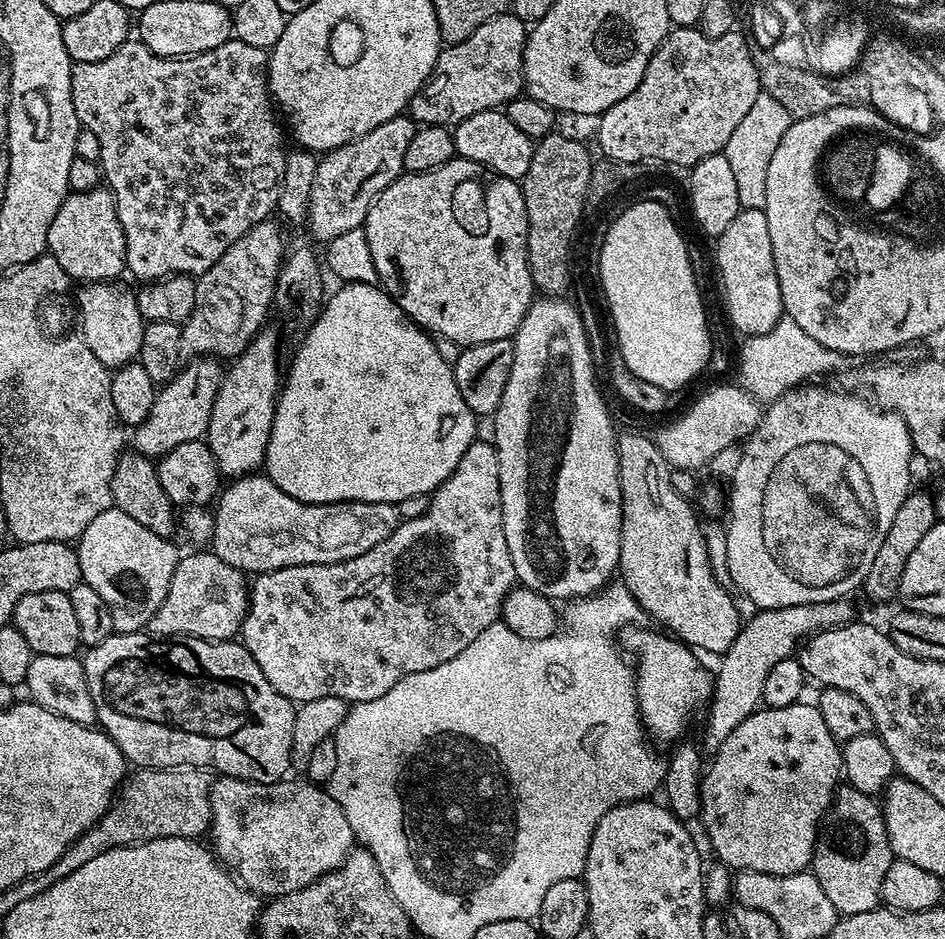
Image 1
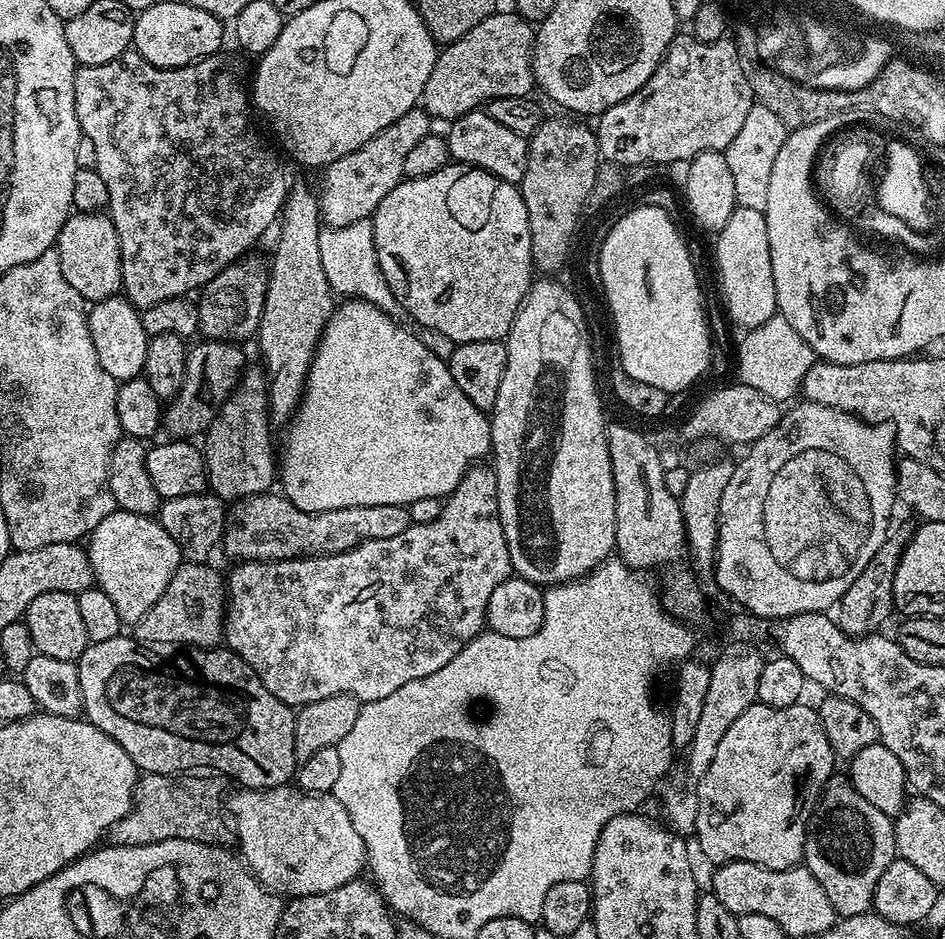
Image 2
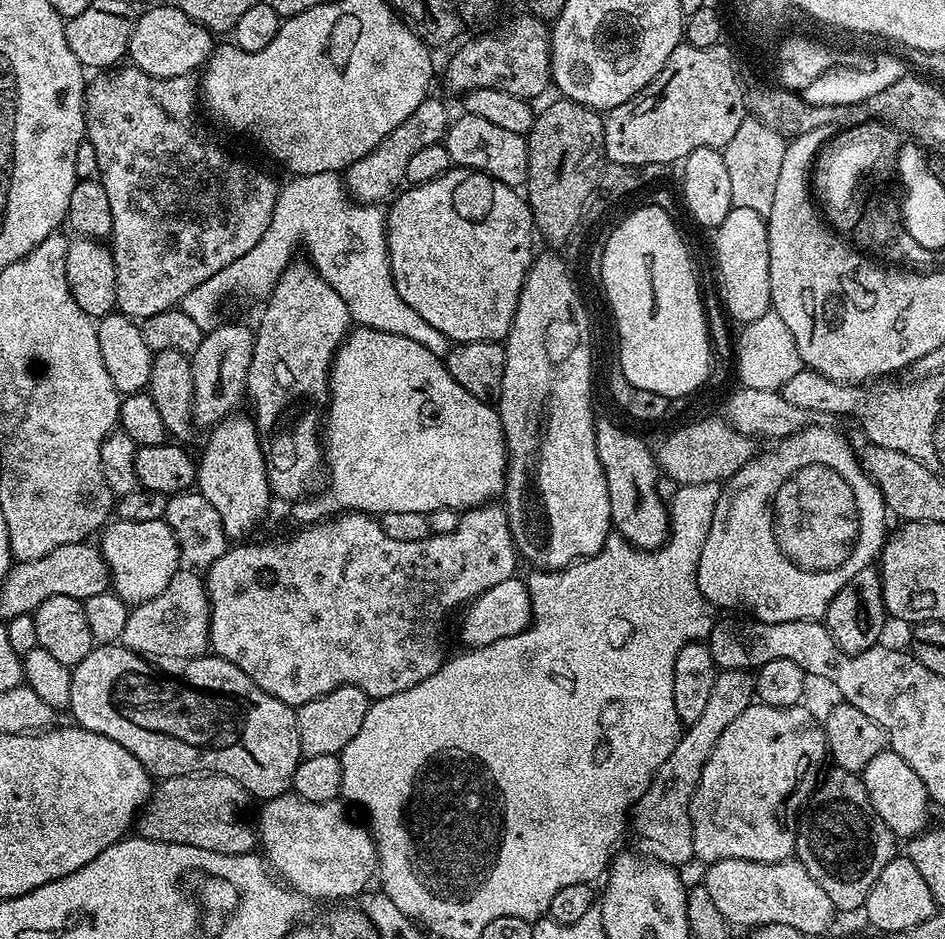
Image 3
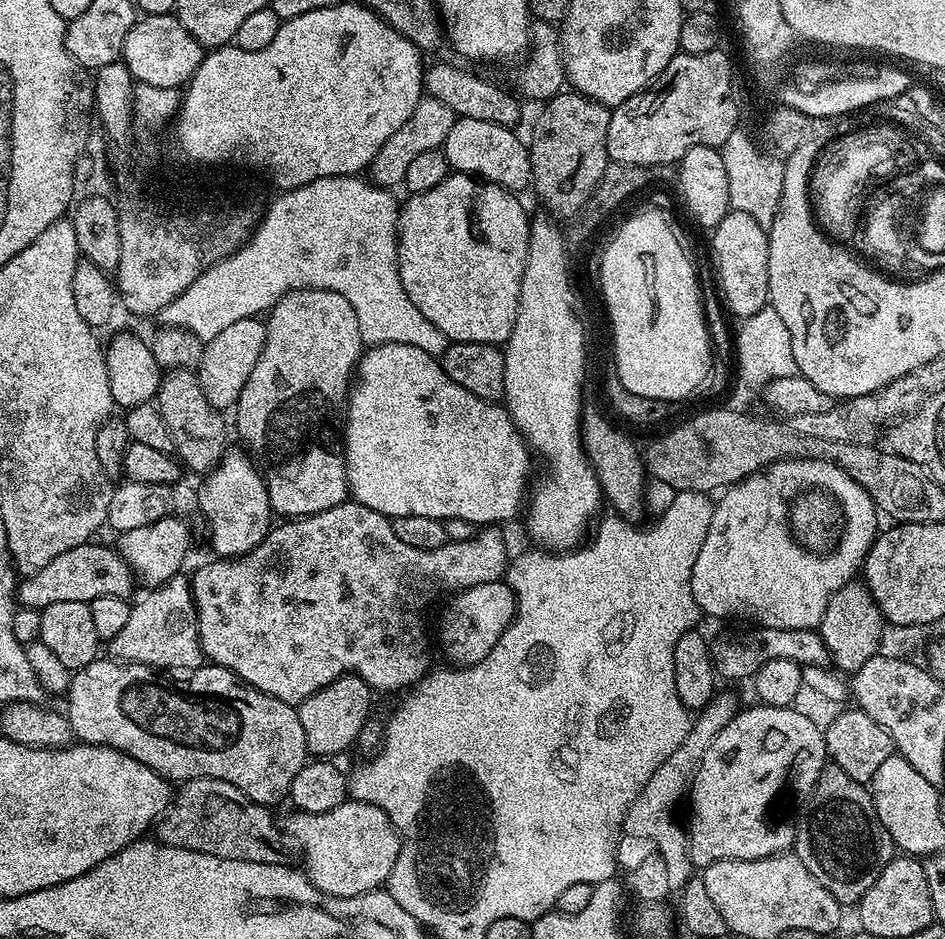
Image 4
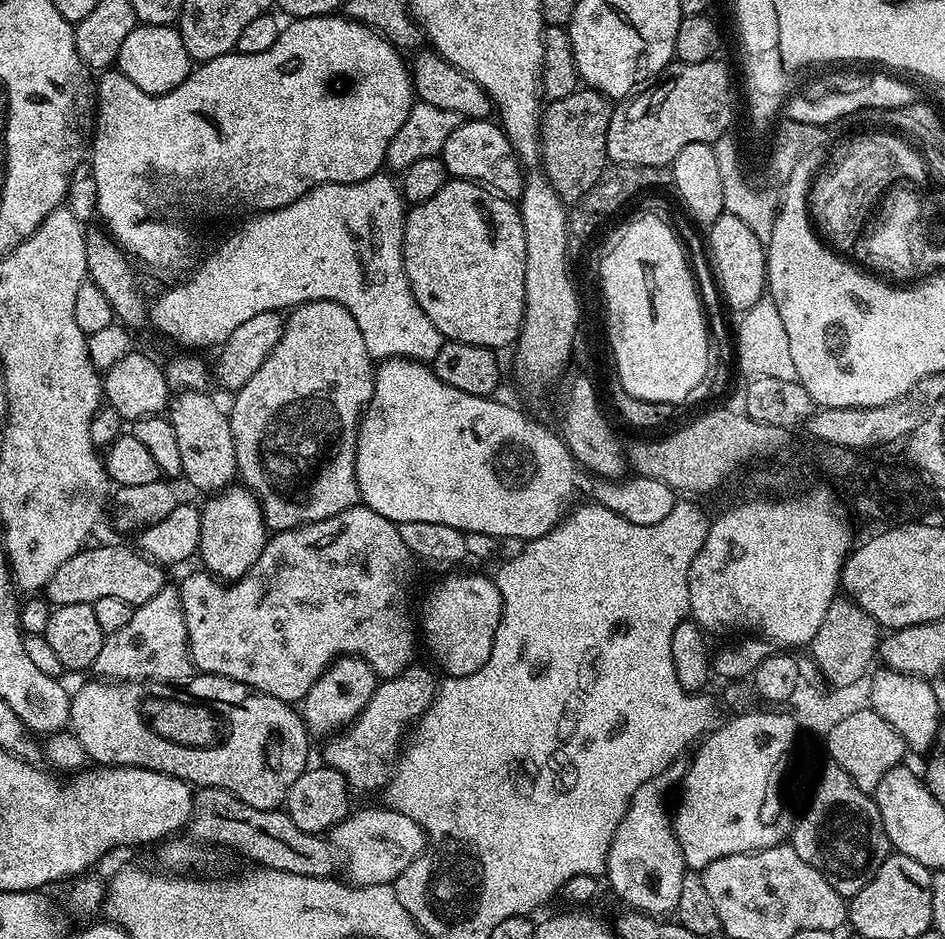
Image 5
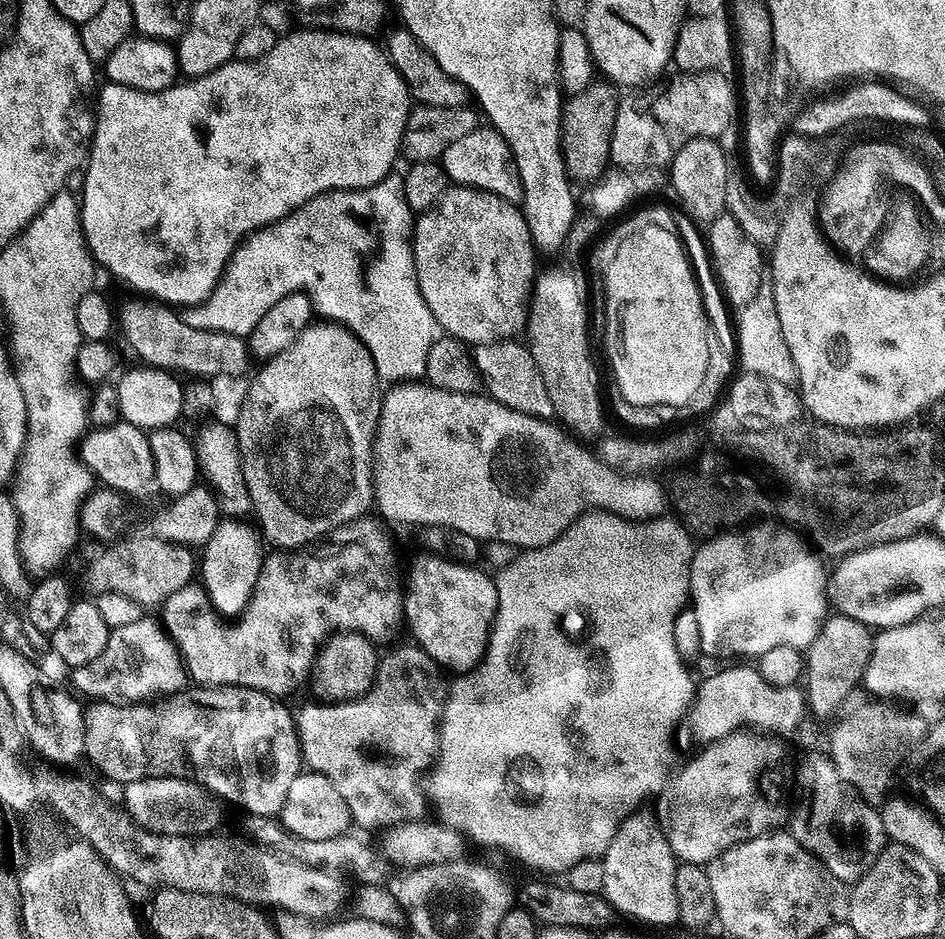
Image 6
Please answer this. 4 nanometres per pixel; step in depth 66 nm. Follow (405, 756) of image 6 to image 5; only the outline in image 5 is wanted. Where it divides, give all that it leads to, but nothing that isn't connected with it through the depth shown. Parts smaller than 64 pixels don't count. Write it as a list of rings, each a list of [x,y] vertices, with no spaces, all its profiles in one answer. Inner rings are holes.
[[[410,666],[402,674],[381,679],[377,683],[374,694],[370,698],[368,705],[362,710],[362,714],[353,724],[348,725],[342,732],[337,732],[327,741],[324,748],[323,763],[327,767],[338,770],[348,781],[353,789],[360,792],[372,792],[375,788],[383,789],[392,778],[392,773],[398,763],[398,757],[402,752],[400,739],[409,731],[410,726],[423,716],[424,711],[430,707],[432,701],[436,699],[436,689],[438,680],[432,677],[432,672],[428,668],[416,668]]]

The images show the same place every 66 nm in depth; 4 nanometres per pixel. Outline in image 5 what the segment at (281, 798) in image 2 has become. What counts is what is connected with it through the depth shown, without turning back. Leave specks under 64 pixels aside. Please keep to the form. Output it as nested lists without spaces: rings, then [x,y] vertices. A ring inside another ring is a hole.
[[[364,808],[344,817],[330,832],[330,843],[337,853],[344,855],[347,879],[353,885],[392,884],[425,851],[426,834],[406,814],[394,809]]]

